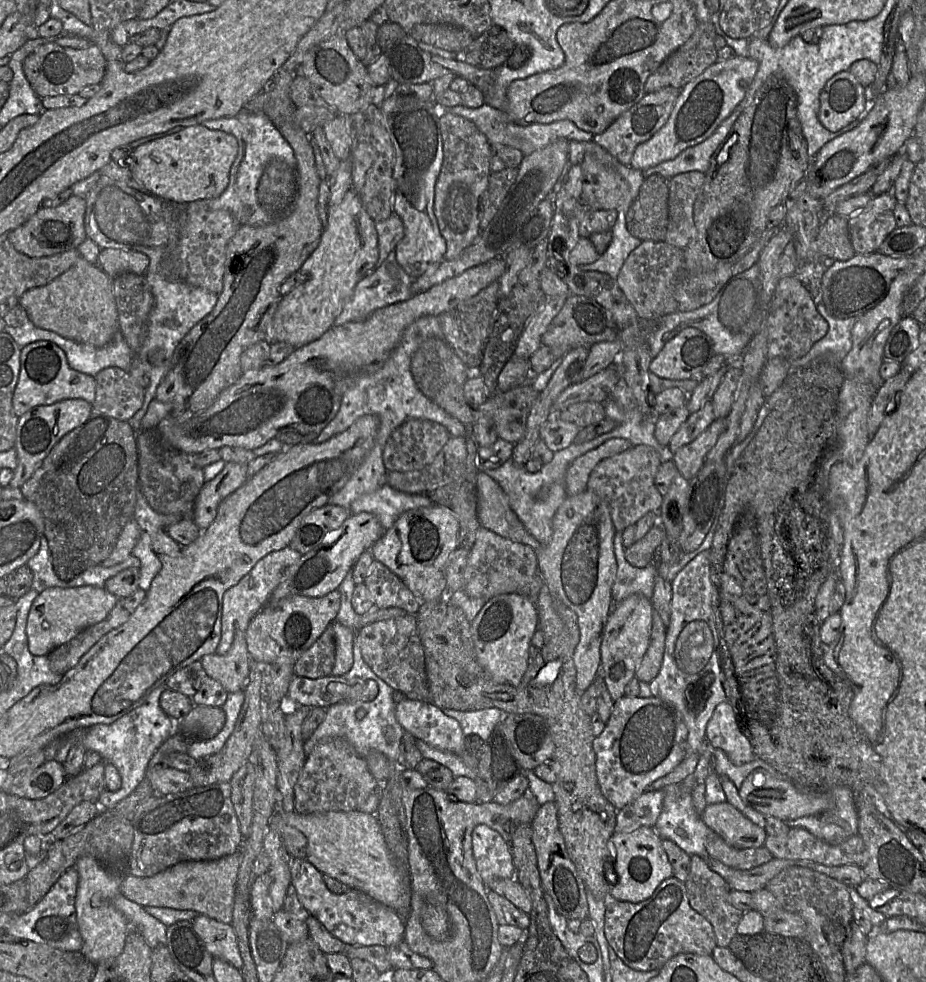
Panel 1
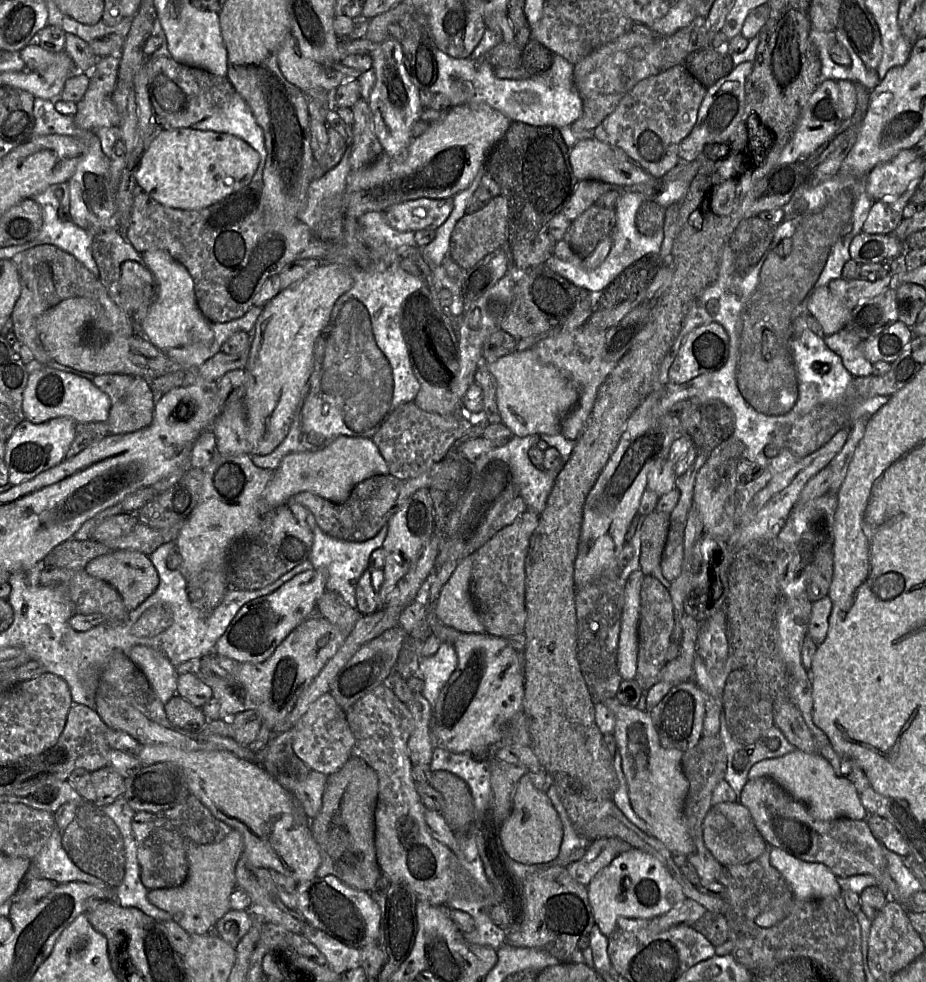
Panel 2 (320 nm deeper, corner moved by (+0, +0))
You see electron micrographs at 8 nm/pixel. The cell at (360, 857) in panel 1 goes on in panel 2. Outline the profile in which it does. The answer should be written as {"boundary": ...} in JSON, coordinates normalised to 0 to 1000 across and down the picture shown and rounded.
{"boundary":[[[153,759],[147,770],[153,780],[168,777],[185,777],[193,780],[201,790],[203,803],[235,835],[259,847],[263,865],[261,871],[273,882],[297,886],[320,900],[335,897],[341,893],[346,881],[346,868],[335,844],[336,834],[326,819],[307,803],[281,778],[262,774],[241,764],[200,765],[181,759]]]}

